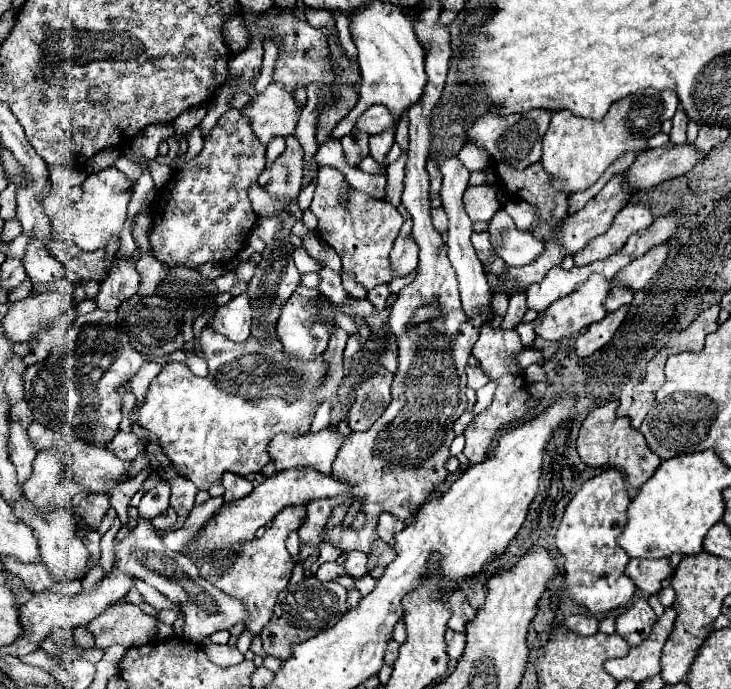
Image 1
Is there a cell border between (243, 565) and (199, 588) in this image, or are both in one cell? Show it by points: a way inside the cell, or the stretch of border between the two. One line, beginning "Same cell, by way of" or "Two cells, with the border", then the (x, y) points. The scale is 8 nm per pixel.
Two cells, with the border (198, 564), (200, 569), (199, 575), (202, 578), (211, 582), (220, 592), (227, 594), (231, 599), (239, 600), (239, 603), (245, 604), (247, 608)

